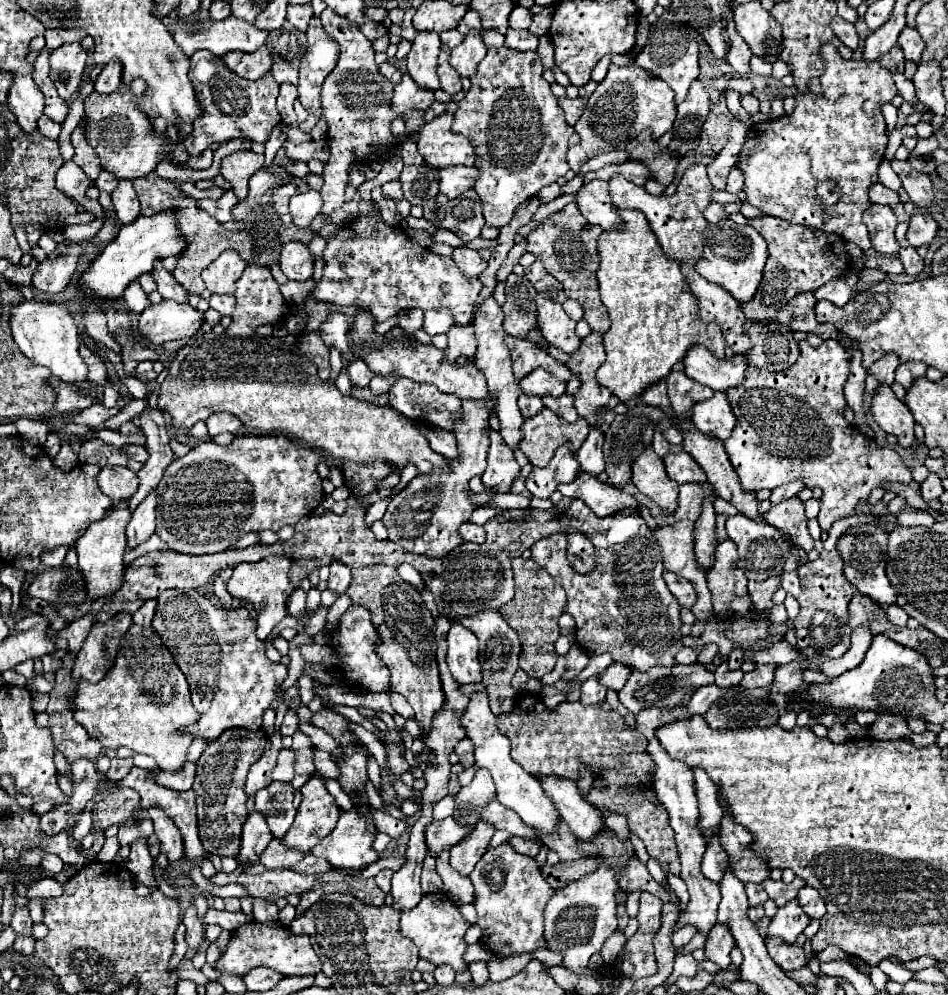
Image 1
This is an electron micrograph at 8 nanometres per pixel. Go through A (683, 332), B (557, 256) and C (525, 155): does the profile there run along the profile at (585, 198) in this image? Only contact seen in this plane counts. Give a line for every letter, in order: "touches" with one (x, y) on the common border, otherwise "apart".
A: touches (620, 219)
B: touches (585, 217)
C: apart

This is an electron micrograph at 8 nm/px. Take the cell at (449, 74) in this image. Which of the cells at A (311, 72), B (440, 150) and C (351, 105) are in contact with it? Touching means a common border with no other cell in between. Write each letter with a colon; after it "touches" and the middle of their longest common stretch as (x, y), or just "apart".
A: apart
B: apart
C: apart

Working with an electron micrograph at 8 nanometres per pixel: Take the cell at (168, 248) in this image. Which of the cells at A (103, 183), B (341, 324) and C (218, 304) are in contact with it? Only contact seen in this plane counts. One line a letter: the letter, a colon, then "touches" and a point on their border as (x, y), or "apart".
A: apart
B: apart
C: apart

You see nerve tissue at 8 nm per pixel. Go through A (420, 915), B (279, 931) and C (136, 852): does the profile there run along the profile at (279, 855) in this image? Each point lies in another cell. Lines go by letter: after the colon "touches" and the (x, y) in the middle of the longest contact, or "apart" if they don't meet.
A: apart
B: apart
C: apart

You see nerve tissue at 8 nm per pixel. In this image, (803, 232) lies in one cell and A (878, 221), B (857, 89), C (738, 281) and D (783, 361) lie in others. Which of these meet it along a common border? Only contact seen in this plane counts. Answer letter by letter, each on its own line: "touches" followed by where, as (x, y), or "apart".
A: apart
B: touches (806, 225)
C: touches (764, 264)
D: touches (759, 321)

